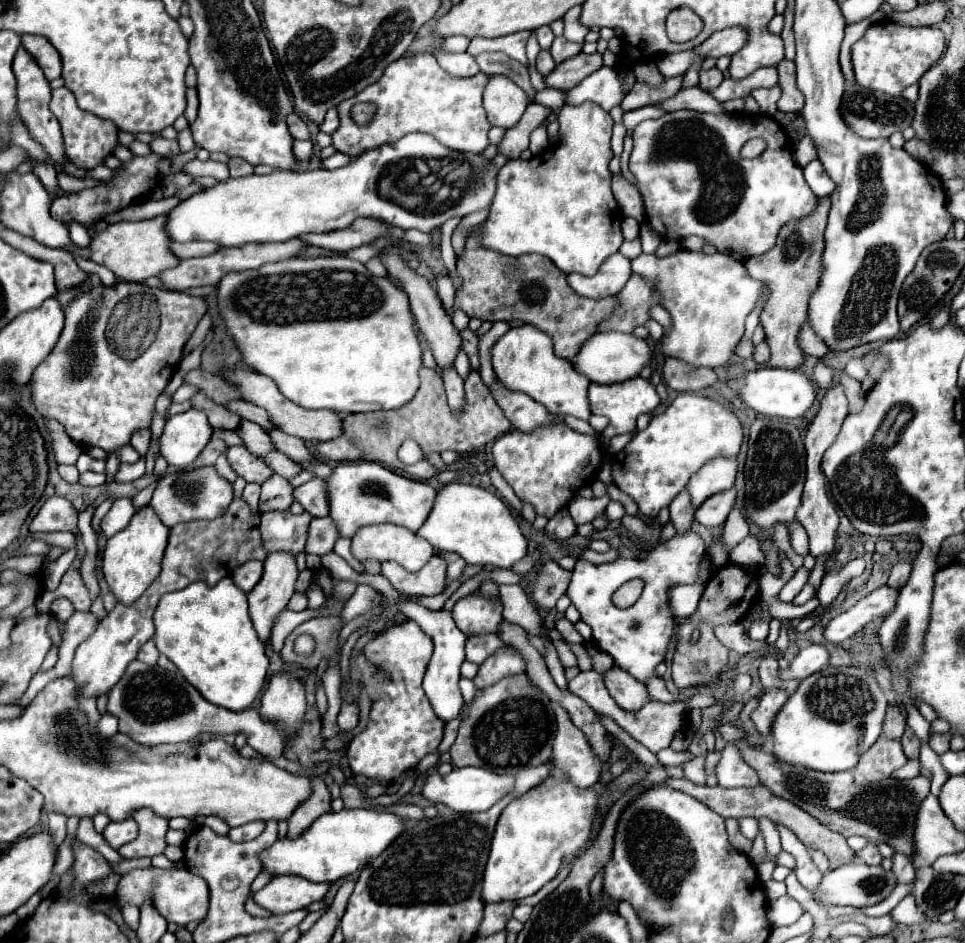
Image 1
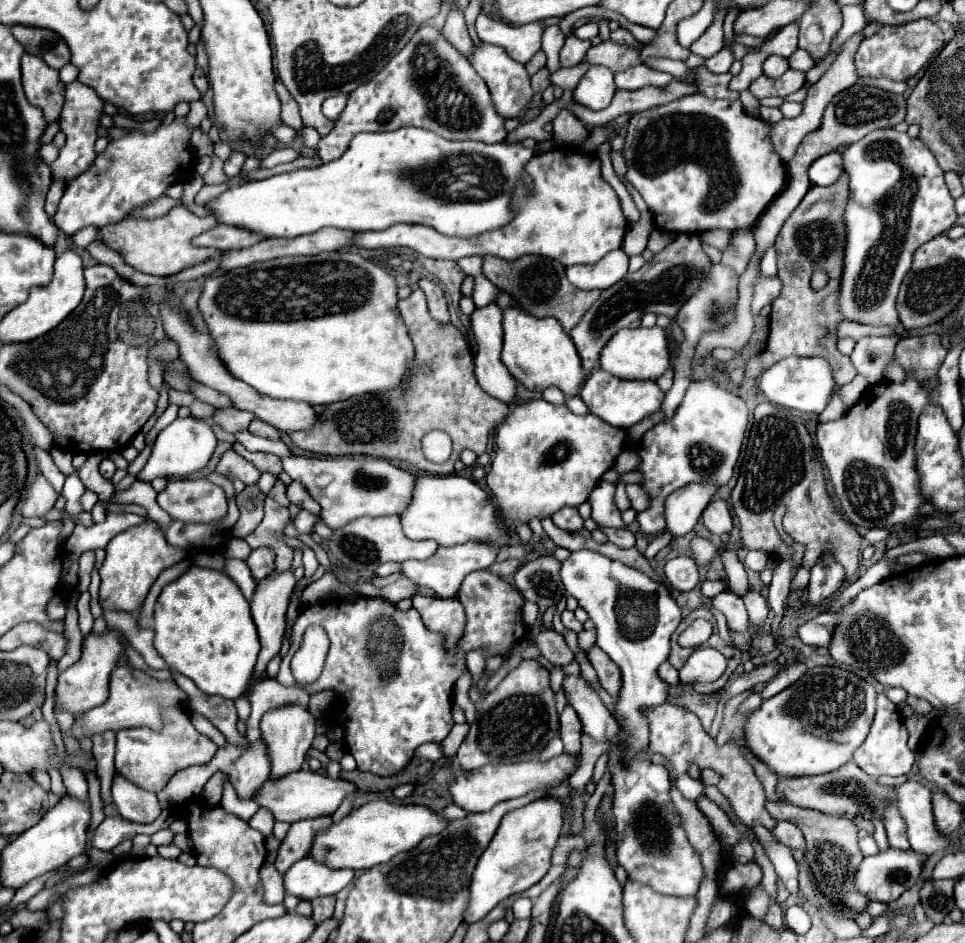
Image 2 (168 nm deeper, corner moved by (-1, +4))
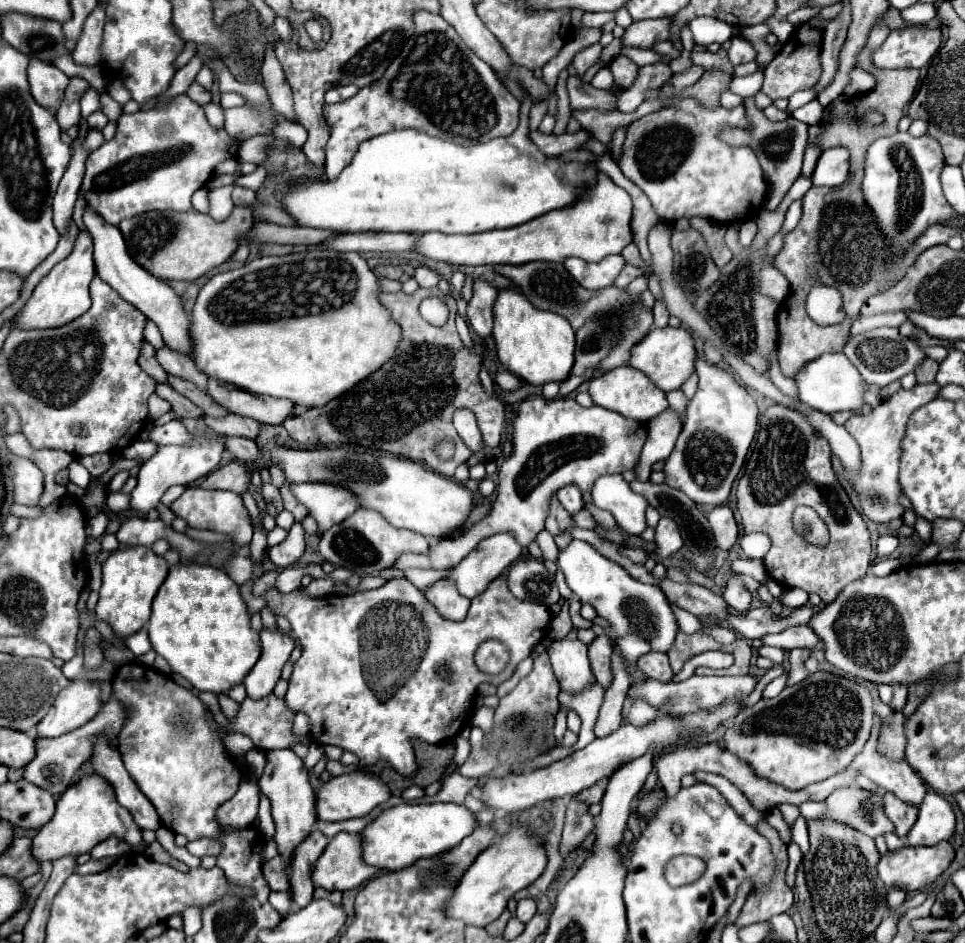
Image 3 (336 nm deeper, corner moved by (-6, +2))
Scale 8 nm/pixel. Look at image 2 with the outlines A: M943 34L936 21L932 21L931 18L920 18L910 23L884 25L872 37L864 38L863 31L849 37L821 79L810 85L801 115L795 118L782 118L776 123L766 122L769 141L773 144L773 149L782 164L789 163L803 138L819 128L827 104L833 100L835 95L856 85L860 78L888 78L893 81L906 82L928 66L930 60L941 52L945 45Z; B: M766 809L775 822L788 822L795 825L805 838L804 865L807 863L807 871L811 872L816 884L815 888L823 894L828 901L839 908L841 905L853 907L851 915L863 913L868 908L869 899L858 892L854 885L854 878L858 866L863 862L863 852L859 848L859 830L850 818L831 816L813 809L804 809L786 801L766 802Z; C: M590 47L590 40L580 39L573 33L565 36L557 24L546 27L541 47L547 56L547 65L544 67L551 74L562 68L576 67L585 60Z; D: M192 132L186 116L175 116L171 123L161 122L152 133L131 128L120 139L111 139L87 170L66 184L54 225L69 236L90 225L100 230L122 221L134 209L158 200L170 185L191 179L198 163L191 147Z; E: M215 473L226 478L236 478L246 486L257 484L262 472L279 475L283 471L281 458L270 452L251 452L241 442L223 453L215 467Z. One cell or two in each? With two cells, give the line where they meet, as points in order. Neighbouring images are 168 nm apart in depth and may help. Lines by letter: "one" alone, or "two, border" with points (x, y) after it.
A: two, border (864, 38), (859, 43), (853, 57), (854, 67), (859, 78)
B: one
C: two, border (566, 36), (559, 52), (561, 68)
D: one
E: two, border (231, 448), (247, 460), (262, 471)

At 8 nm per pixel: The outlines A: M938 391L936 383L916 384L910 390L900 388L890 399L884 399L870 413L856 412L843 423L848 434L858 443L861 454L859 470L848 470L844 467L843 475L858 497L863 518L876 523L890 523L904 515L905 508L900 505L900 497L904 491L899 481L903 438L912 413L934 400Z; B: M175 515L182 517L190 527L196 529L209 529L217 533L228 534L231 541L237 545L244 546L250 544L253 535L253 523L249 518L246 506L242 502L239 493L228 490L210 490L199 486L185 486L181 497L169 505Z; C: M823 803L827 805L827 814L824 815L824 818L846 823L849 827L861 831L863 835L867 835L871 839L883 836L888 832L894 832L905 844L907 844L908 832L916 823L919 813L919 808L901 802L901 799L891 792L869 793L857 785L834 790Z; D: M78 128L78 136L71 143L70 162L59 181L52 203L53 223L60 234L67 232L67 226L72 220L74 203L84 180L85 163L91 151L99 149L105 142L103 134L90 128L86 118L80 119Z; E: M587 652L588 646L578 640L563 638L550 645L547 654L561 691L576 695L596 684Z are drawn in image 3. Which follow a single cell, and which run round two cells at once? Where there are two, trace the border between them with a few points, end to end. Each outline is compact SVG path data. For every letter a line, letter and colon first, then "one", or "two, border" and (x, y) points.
A: one
B: one
C: two, border (883, 793), (882, 809), (885, 816), (893, 824), (893, 831)
D: two, border (90, 128), (84, 137), (84, 145), (90, 151)
E: one

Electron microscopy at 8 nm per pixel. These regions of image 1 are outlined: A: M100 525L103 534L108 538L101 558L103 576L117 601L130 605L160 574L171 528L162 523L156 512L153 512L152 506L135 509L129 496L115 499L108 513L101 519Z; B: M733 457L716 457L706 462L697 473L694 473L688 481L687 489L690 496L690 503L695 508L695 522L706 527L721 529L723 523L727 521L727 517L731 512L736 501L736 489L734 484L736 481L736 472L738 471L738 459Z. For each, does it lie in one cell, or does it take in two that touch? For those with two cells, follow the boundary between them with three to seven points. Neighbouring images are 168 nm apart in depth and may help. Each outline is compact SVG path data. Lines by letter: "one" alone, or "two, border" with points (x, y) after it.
A: two, border (137, 509), (127, 524), (108, 538)
B: two, border (733, 486), (711, 495), (696, 509)

